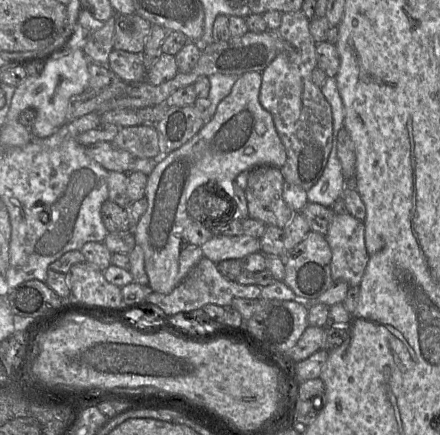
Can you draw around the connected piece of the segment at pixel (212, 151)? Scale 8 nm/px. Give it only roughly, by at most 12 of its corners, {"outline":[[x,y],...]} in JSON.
{"outline":[[260,72],[148,175],[133,228],[153,292],[171,293],[212,232],[198,186],[285,165]]}

